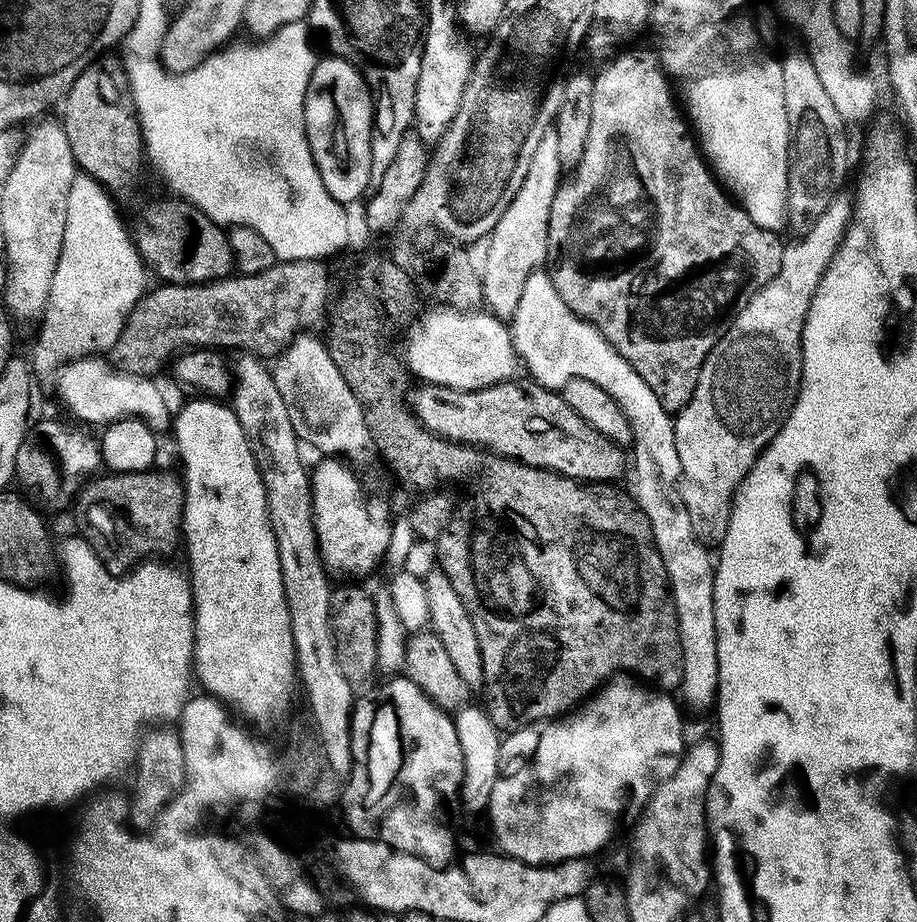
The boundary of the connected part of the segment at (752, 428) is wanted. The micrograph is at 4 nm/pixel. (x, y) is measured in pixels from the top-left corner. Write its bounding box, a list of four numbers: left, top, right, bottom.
[674,195,851,546]

